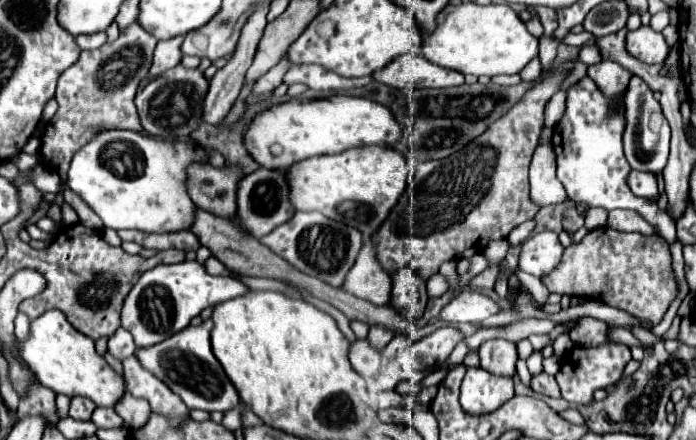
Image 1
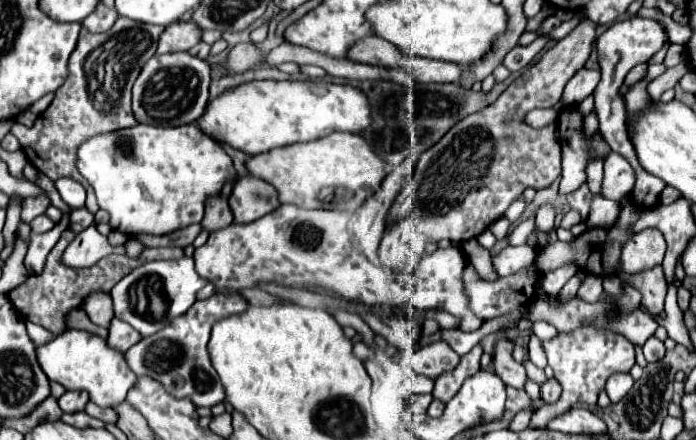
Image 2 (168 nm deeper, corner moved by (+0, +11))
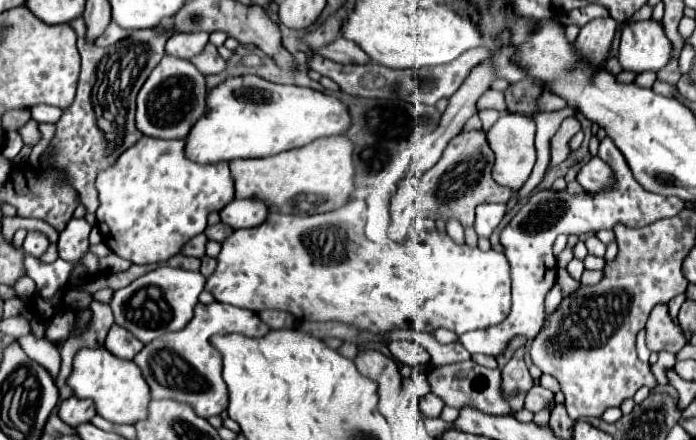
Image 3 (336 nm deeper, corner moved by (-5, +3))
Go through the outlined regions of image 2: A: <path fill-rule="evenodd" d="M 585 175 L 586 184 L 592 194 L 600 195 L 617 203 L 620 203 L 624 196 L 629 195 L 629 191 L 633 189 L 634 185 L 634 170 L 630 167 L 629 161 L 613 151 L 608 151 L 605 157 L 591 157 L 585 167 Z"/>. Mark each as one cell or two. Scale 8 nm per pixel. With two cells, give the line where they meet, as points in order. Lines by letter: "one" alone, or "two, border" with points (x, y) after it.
A: two, border (604, 157), (601, 160), (600, 194)

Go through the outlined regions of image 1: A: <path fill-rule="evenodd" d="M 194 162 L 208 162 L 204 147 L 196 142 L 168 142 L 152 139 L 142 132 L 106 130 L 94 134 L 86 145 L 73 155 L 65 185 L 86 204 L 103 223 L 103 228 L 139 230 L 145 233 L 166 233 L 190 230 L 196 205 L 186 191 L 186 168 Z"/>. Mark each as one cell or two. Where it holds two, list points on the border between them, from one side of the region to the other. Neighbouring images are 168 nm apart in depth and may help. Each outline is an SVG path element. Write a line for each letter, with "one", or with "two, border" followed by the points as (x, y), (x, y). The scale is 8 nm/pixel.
A: one

